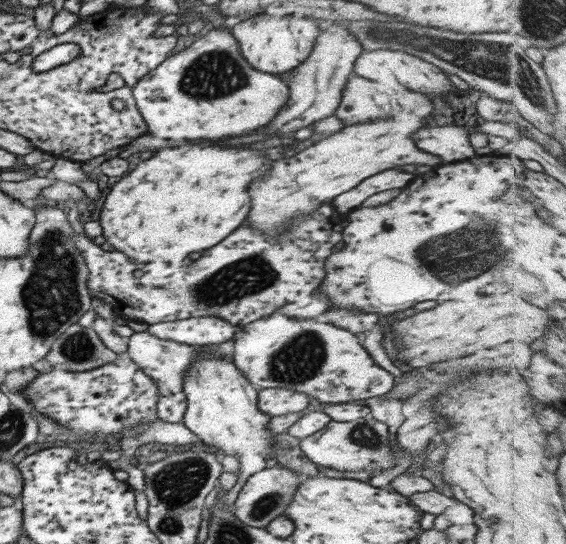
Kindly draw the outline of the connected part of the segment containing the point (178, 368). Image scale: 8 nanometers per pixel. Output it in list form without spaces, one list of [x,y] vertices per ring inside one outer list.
[[[148,331],[135,332],[125,340],[125,349],[130,358],[156,383],[159,399],[157,402],[157,416],[164,422],[182,422],[187,398],[183,391],[183,382],[187,368],[200,356],[216,355],[231,358],[233,355],[233,338],[229,342],[208,347],[178,344],[171,340],[162,340],[152,336]]]

